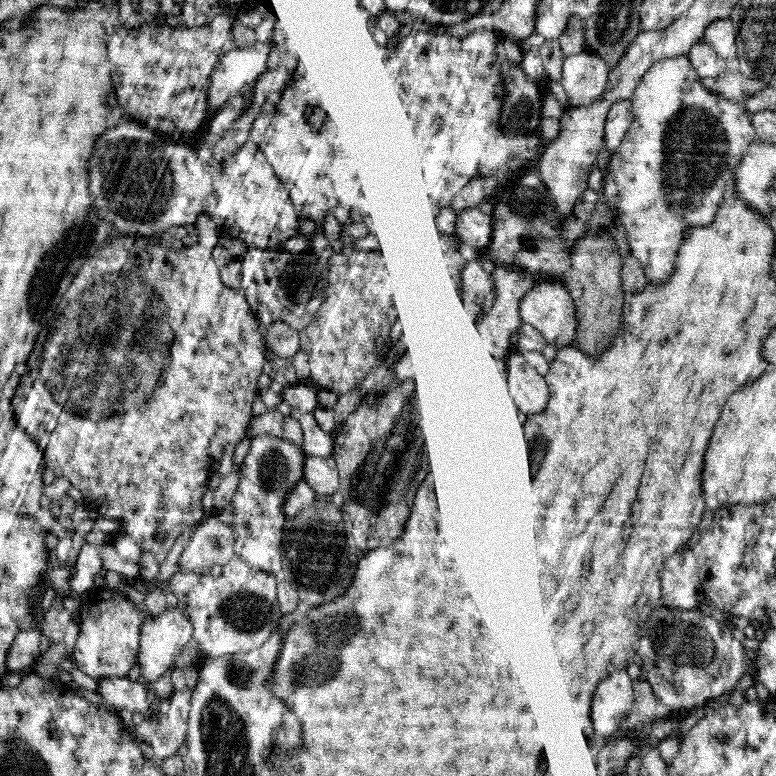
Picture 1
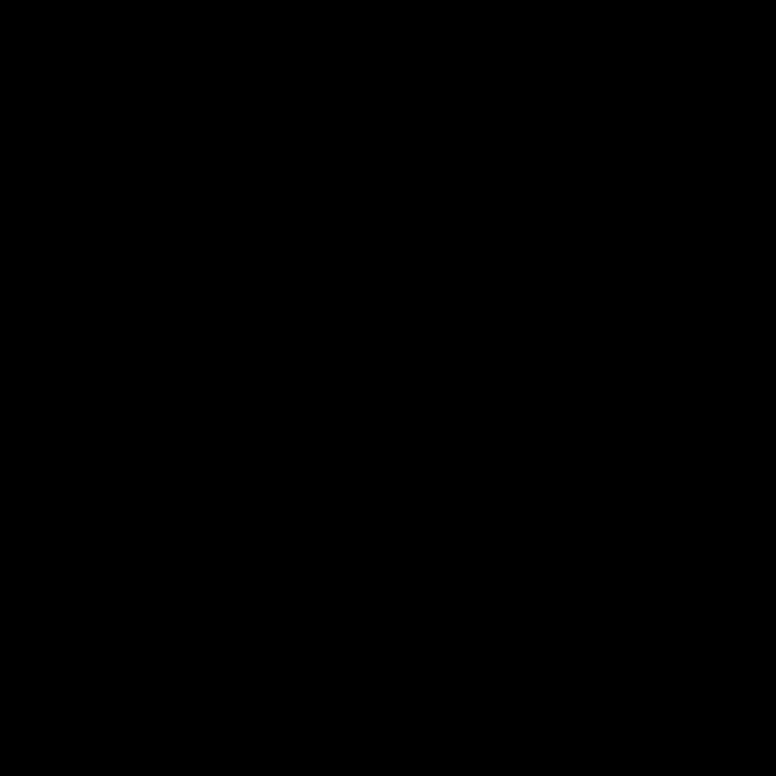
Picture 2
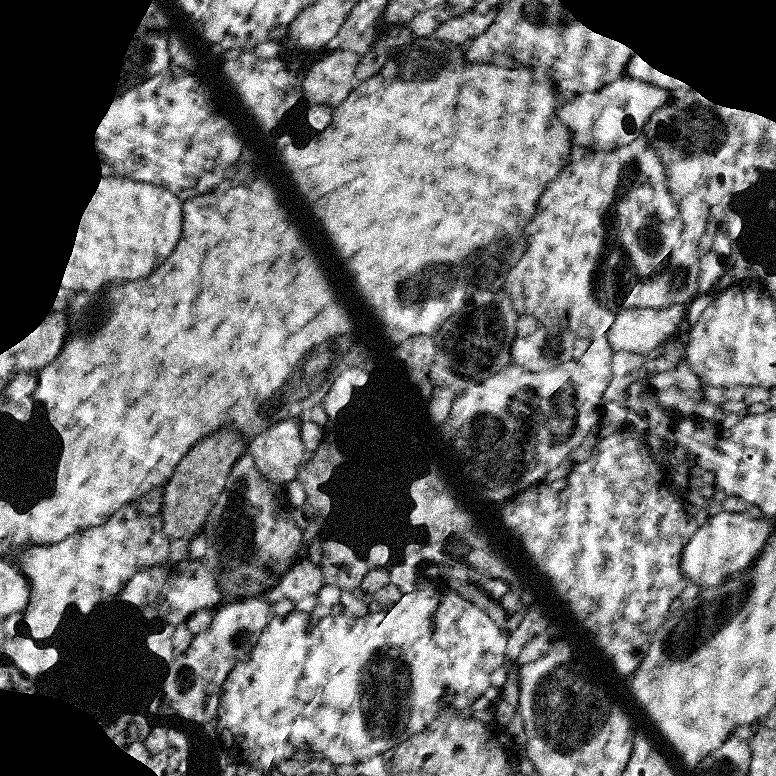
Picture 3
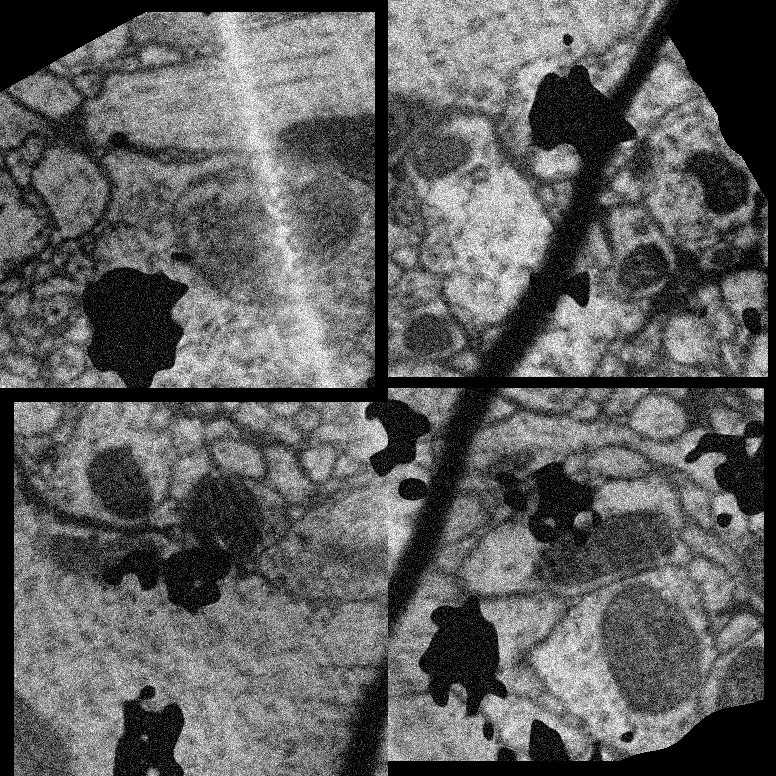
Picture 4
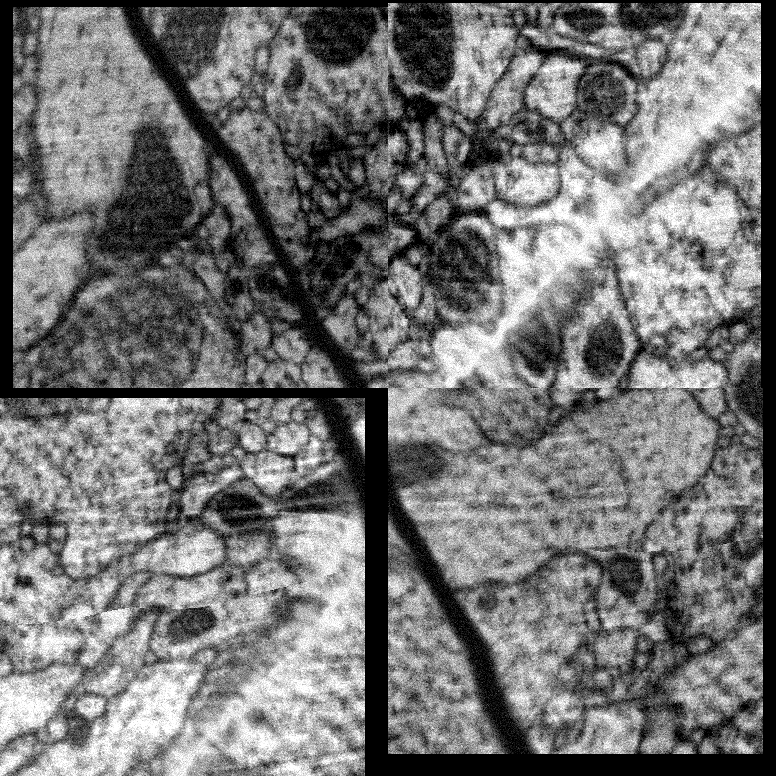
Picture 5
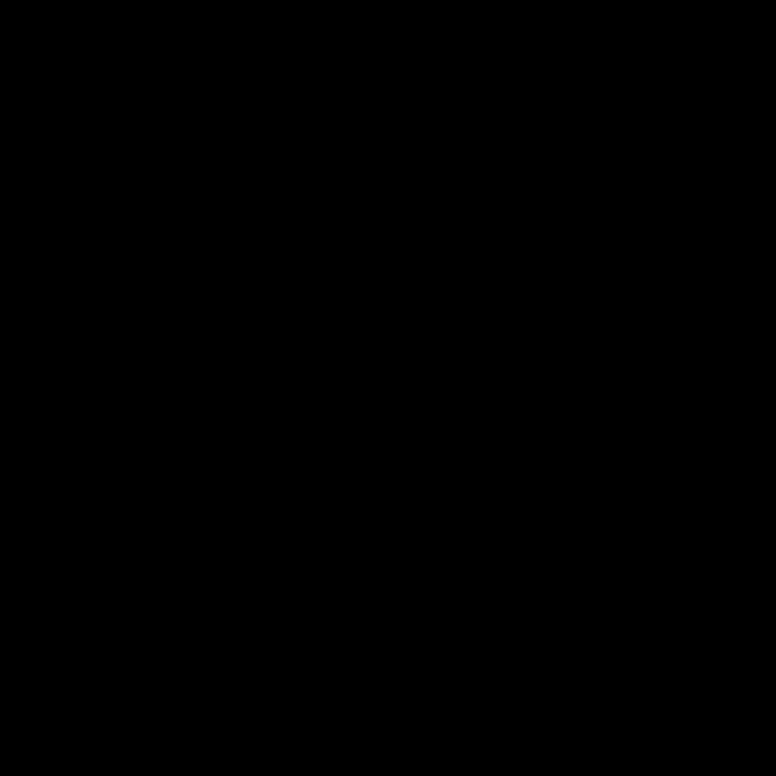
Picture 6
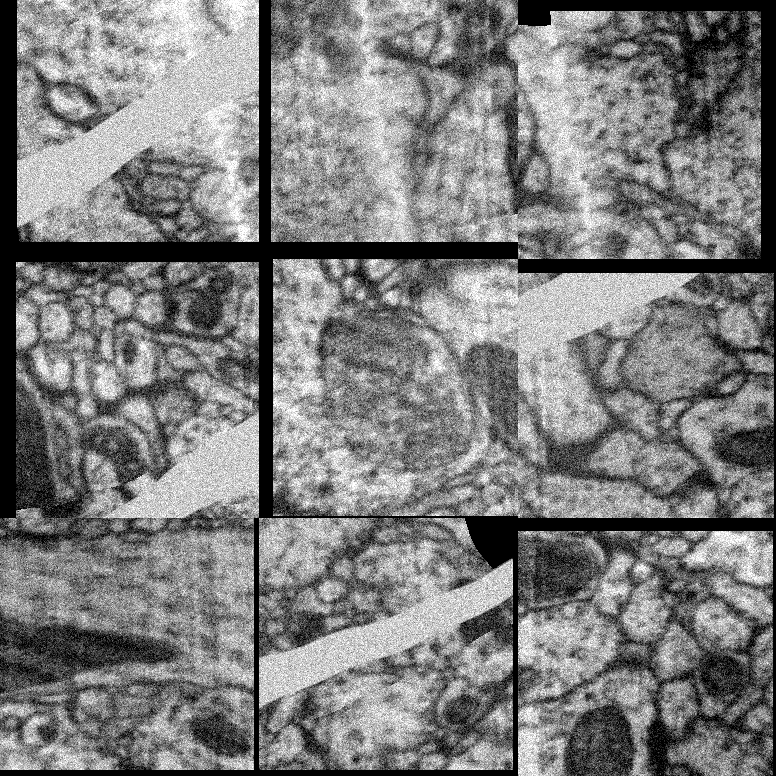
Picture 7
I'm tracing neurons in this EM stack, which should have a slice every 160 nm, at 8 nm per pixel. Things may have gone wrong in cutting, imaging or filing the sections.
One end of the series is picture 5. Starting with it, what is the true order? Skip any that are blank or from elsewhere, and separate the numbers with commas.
5, 7, 4, 1, 3

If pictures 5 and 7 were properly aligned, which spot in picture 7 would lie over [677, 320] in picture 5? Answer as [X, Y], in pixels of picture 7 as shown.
[754, 509]

